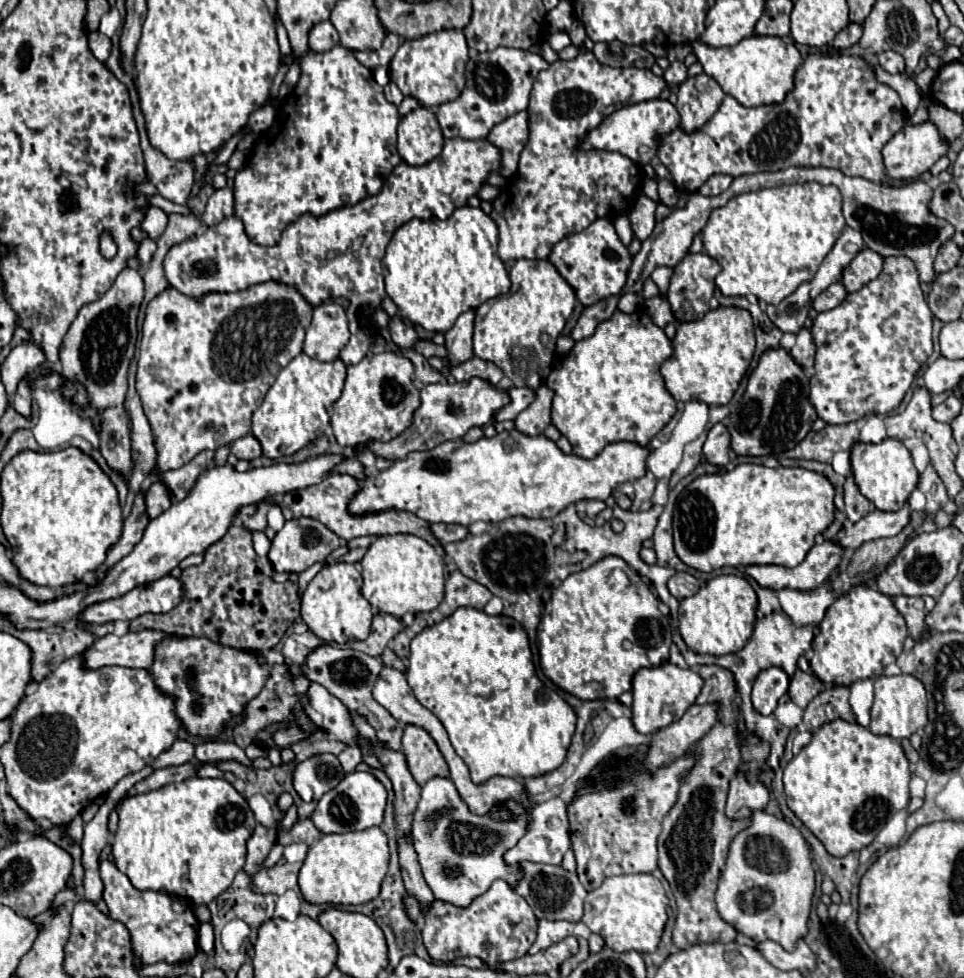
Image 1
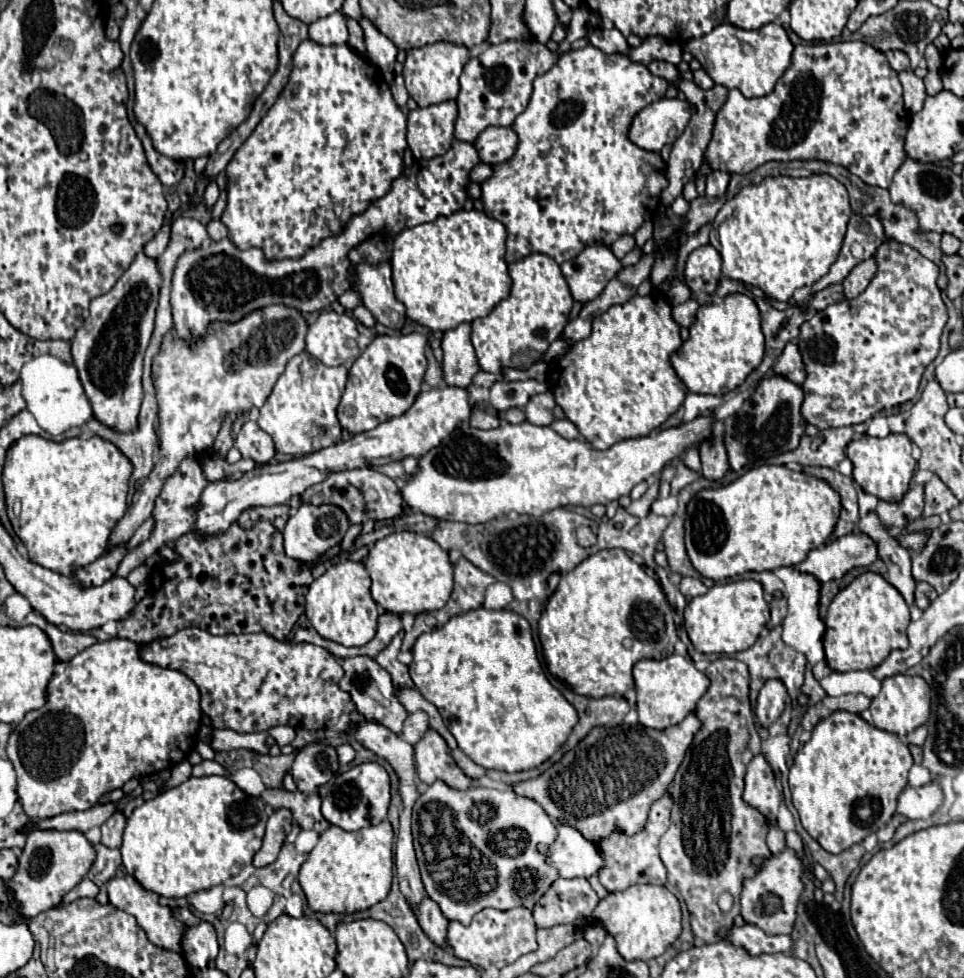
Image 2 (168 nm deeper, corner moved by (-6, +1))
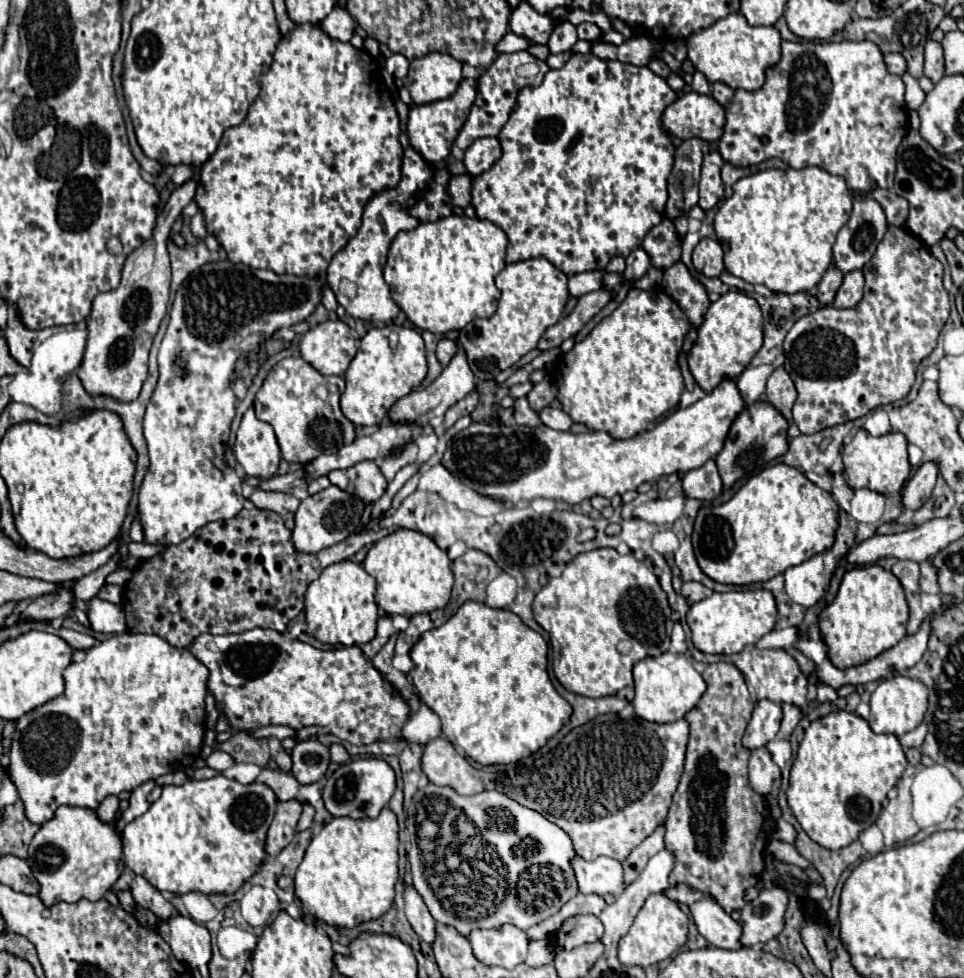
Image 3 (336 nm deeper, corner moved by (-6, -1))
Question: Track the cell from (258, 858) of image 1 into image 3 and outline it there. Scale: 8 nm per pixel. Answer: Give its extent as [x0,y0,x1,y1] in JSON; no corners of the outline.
[265,799,301,857]

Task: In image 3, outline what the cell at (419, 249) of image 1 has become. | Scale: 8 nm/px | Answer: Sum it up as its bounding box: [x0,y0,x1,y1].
[385,215,507,337]

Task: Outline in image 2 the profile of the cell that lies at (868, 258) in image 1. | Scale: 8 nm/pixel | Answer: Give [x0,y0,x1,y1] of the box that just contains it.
[843,257,877,299]

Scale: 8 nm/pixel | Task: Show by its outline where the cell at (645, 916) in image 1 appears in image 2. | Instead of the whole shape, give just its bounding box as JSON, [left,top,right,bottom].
[591,883,681,961]

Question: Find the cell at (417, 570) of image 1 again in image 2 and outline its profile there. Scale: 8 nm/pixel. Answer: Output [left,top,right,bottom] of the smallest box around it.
[363,531,453,613]

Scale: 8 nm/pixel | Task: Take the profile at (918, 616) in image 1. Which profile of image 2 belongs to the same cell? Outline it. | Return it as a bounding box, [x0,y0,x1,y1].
[915,583,937,611]

